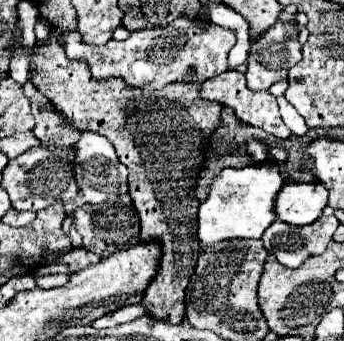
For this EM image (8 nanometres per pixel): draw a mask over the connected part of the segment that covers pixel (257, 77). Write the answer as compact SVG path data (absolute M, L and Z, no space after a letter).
M279 21L251 45L247 59L249 89L253 91L269 89L275 81L287 77L287 71L301 61L299 39L297 37L287 39L289 31L295 31L295 27Z

